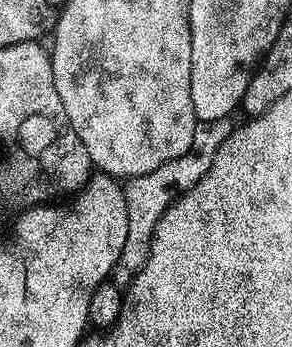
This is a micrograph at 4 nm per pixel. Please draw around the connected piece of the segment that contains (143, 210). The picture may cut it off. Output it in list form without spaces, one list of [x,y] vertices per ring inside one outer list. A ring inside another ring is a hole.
[[[229,119],[199,123],[194,130],[192,146],[180,158],[164,162],[164,166],[156,166],[156,170],[131,175],[127,179],[130,181],[125,181],[122,193],[128,206],[128,238],[124,238],[124,250],[120,250],[120,258],[114,265],[112,280],[115,284],[129,285],[135,274],[144,266],[144,262],[148,262],[148,250],[158,219],[166,213],[166,207],[179,194],[196,186],[196,182],[200,182],[200,178],[208,172],[208,166],[212,166],[216,150],[220,150],[220,146],[231,134],[230,123]]]

